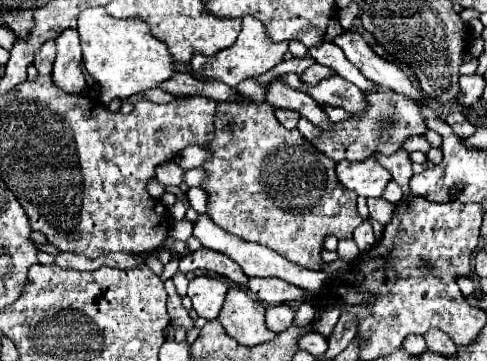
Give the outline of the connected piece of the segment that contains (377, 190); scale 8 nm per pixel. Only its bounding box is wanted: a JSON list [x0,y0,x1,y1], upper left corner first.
[336,158,390,198]

